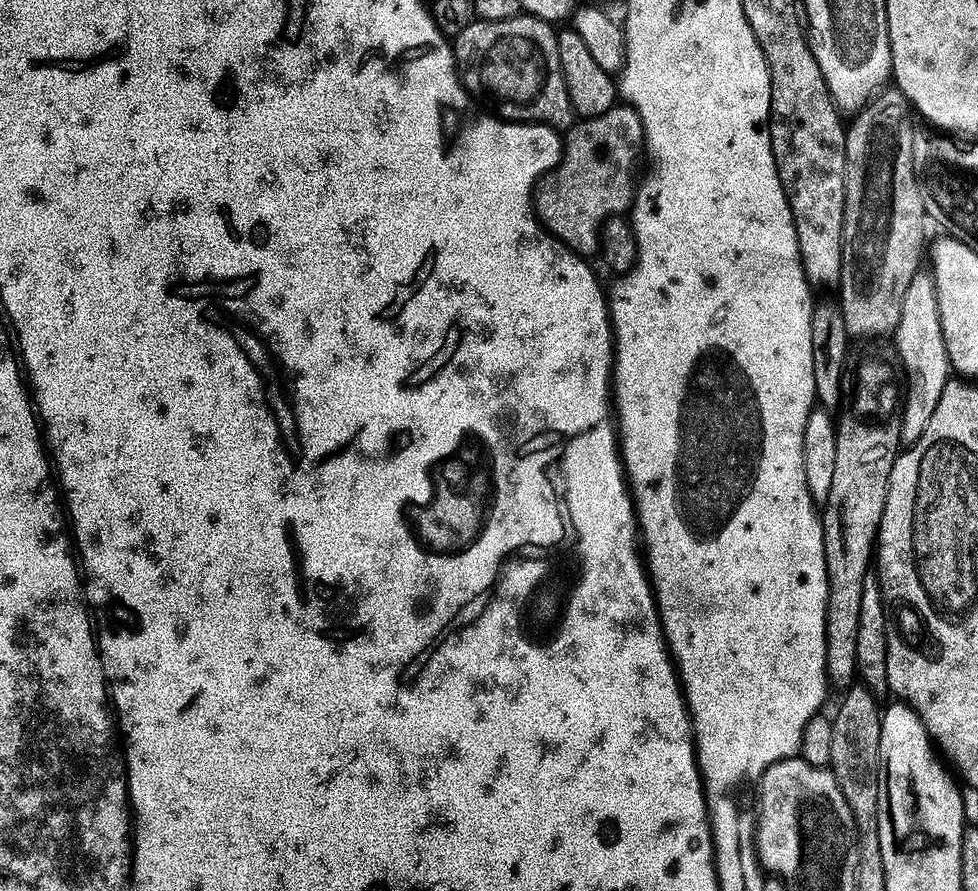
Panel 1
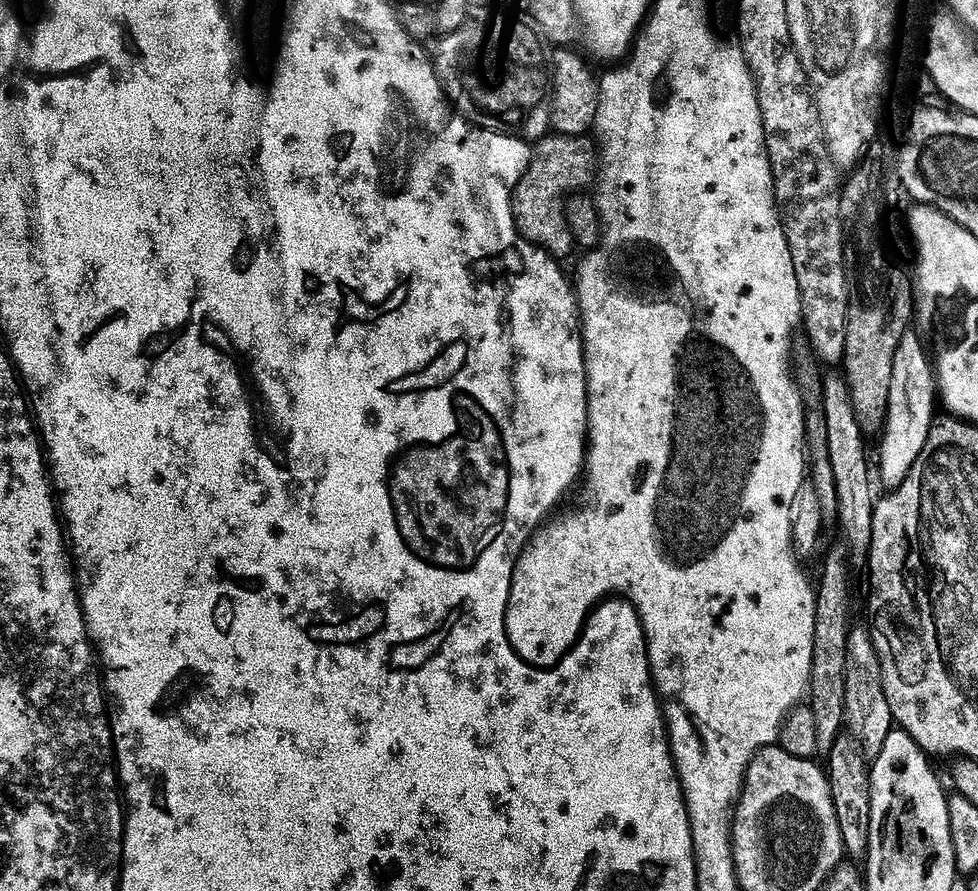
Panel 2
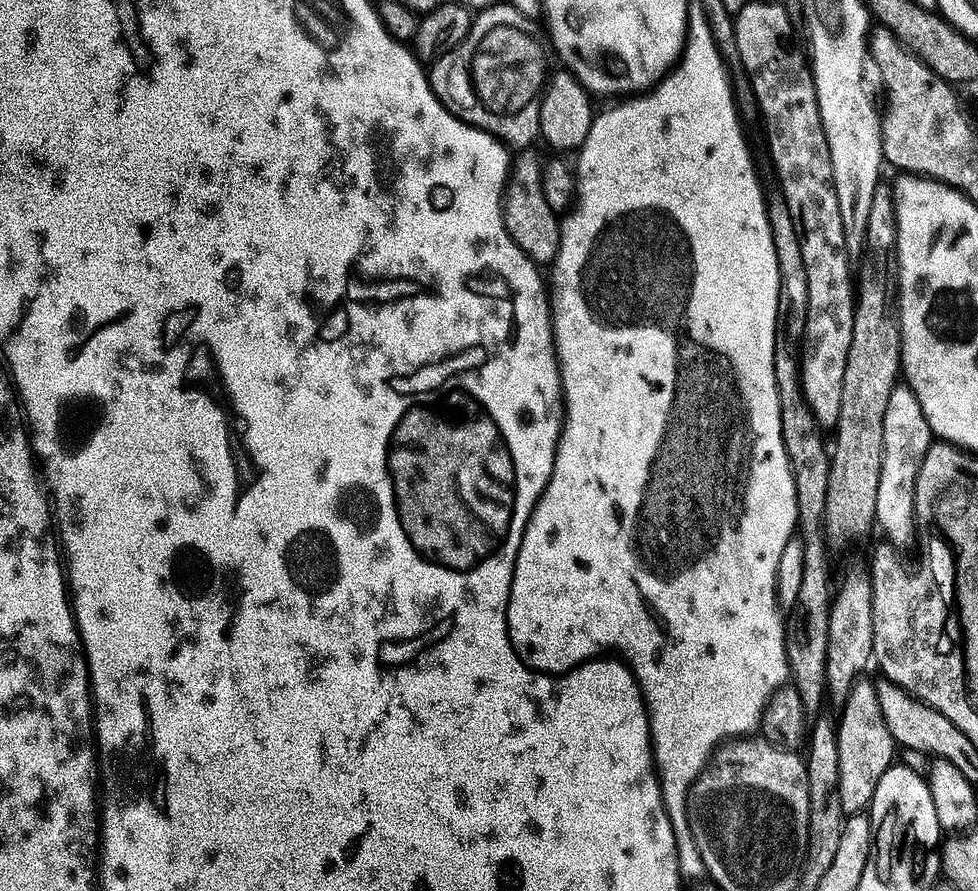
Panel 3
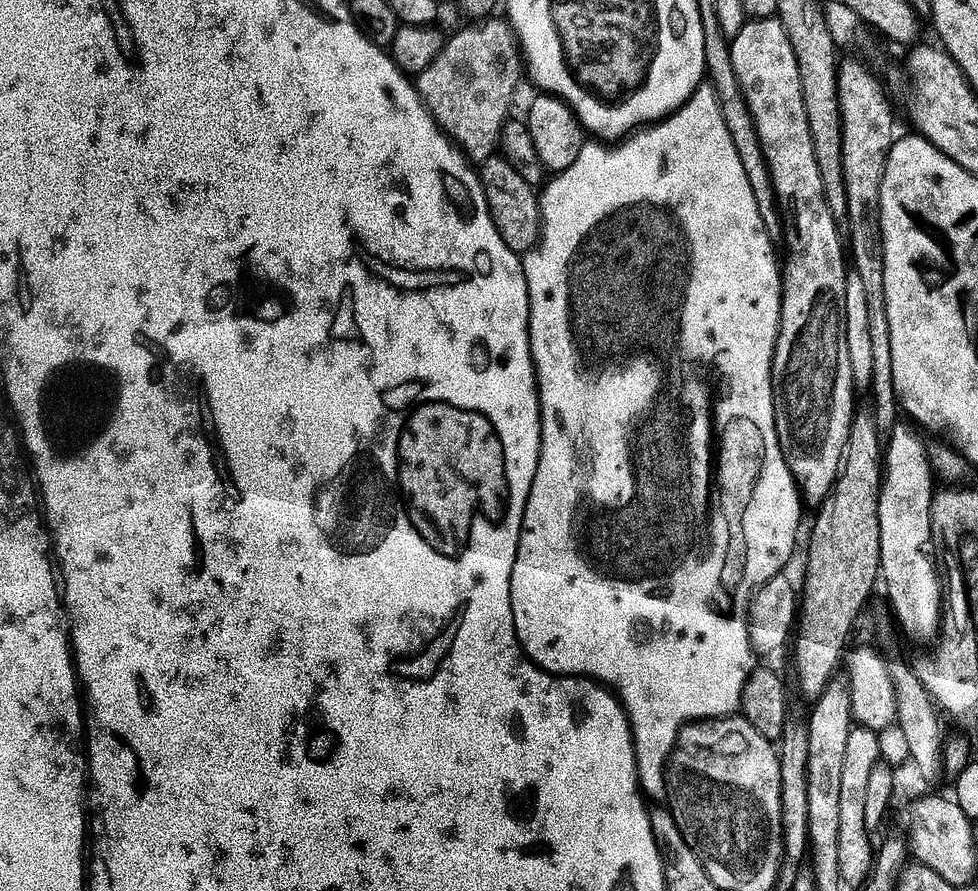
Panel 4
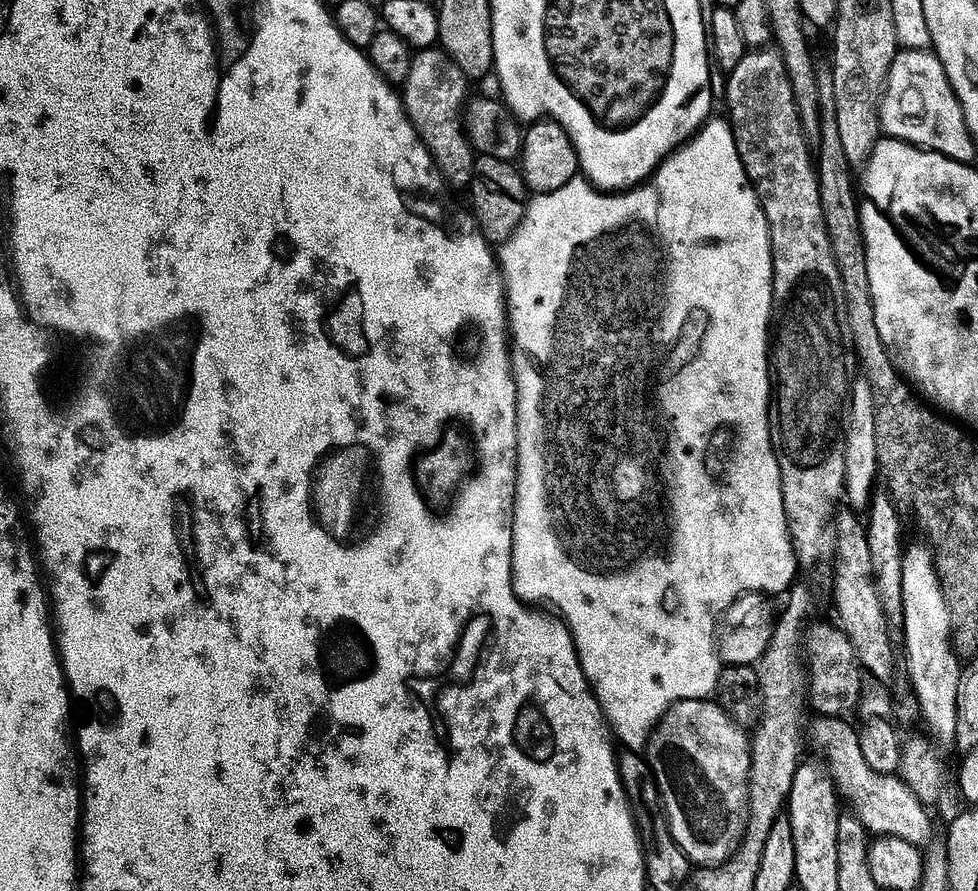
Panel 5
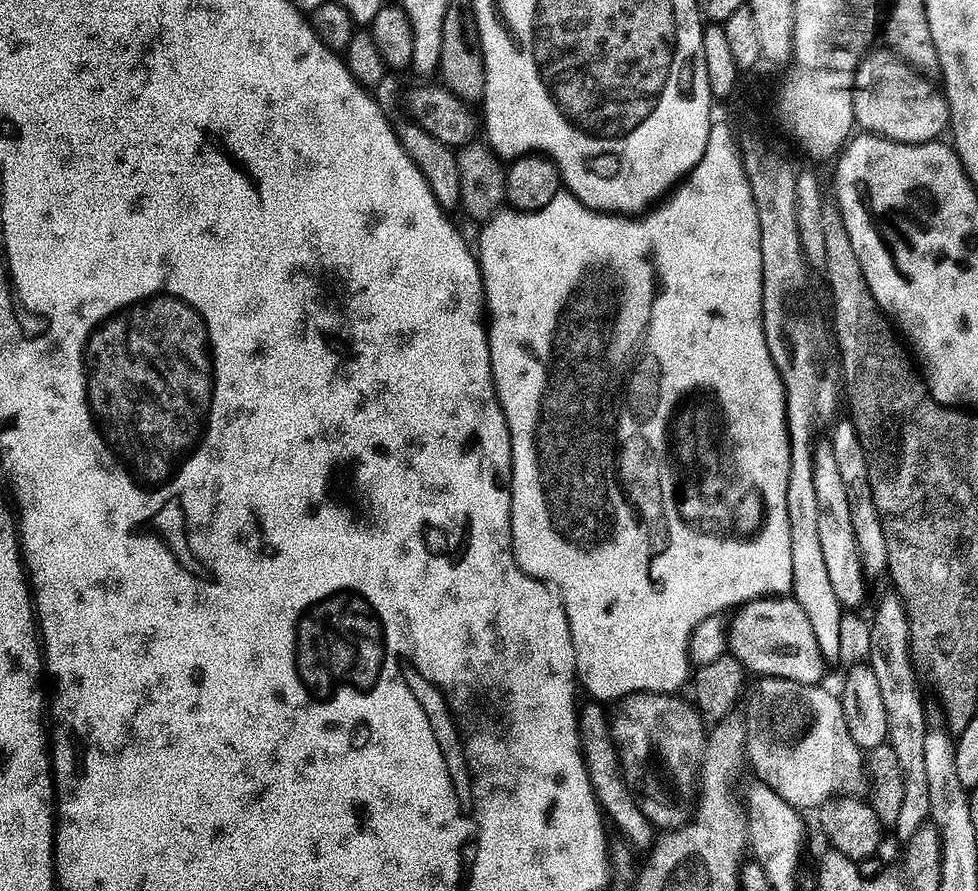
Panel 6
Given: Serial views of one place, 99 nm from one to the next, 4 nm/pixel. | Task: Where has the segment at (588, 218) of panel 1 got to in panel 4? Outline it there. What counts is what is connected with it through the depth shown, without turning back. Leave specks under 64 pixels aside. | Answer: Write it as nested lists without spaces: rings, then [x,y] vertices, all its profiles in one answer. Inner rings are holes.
[[[497,154],[491,156],[486,163],[479,165],[480,181],[484,186],[486,202],[490,206],[490,214],[498,234],[502,234],[502,242],[510,246],[510,250],[521,254],[527,254],[532,251],[540,242],[540,196],[537,189],[526,182],[525,178],[519,174],[510,161],[506,160],[503,155]]]

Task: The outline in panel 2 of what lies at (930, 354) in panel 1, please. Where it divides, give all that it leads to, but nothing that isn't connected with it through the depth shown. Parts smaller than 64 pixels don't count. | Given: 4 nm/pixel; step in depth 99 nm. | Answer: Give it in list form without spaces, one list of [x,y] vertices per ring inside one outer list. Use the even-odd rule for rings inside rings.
[[[906,335],[898,346],[898,354],[894,354],[888,414],[882,425],[880,480],[885,489],[902,486],[902,482],[906,482],[906,474],[910,474],[910,466],[918,462],[918,454],[922,454],[922,446],[926,446],[926,438],[930,438],[930,430],[938,416],[936,404],[938,408],[936,374],[929,349],[919,335]]]

